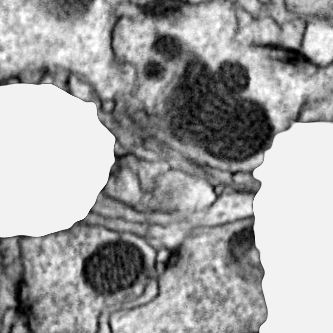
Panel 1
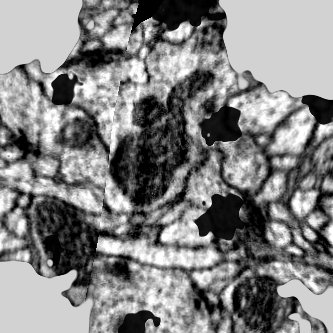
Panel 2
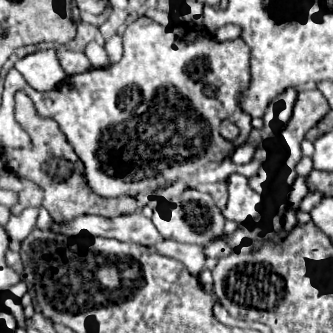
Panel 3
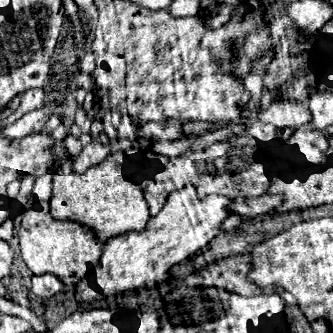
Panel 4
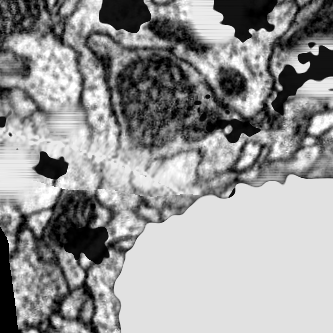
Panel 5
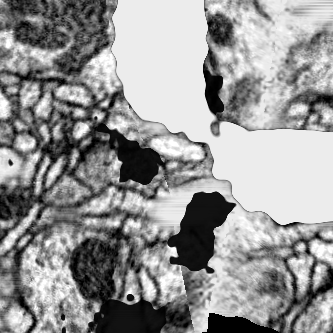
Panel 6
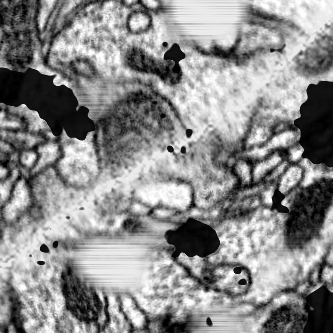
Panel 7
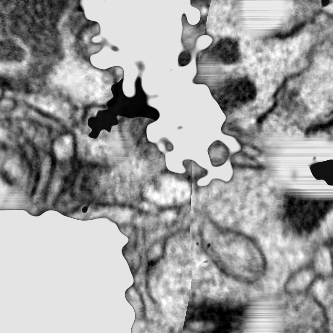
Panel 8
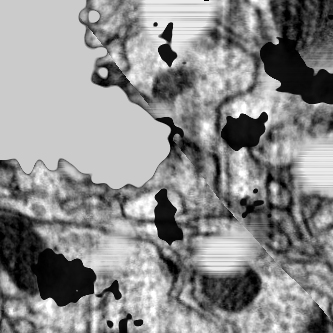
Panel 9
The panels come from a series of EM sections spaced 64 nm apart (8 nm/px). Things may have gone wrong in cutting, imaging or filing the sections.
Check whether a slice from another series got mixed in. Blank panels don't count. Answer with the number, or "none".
4

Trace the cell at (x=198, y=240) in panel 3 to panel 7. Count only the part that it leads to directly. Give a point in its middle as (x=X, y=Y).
(x=177, y=196)

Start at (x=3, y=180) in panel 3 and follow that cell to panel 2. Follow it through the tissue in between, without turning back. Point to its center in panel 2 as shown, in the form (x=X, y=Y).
(x=44, y=166)

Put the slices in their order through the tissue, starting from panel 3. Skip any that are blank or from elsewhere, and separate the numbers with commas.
3, 1, 2, 9, 8, 6, 7, 5

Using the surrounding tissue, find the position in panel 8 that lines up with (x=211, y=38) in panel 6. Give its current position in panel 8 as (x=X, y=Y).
(x=218, y=56)

